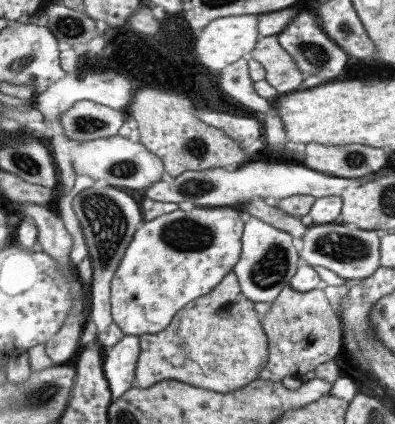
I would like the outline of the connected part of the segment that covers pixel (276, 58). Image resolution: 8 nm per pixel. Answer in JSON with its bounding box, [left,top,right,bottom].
[246,35,303,94]

